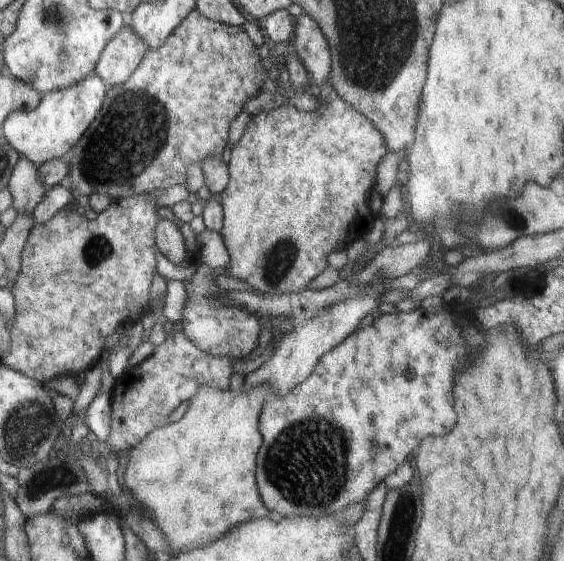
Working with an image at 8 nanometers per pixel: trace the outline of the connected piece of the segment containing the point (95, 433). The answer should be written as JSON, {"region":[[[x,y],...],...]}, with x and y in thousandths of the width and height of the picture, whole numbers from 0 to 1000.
{"region":[[[193,697],[170,706],[145,740],[167,786],[186,788],[195,777],[199,734],[195,704]]]}

